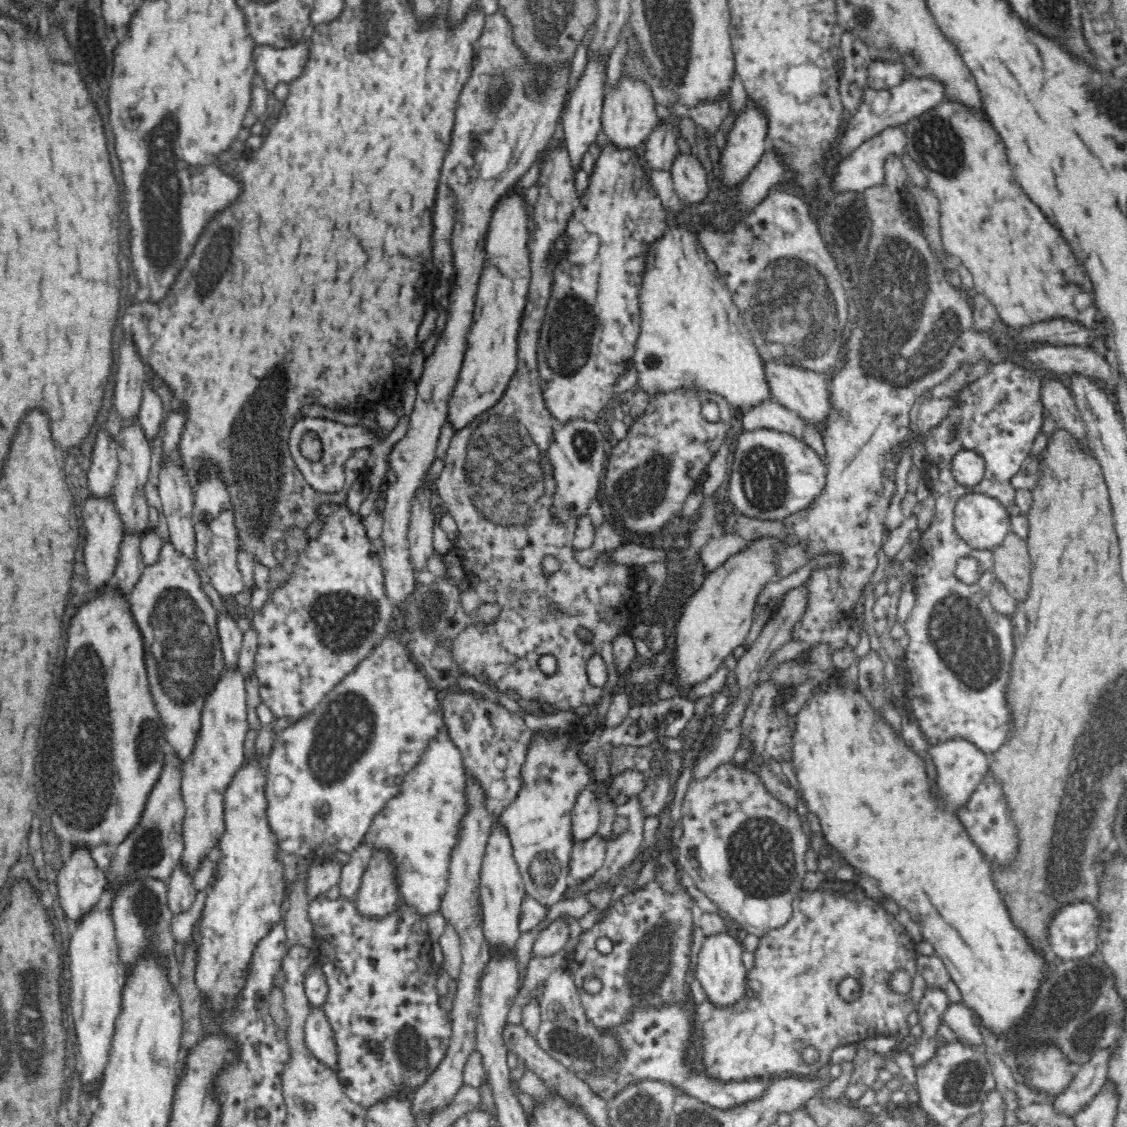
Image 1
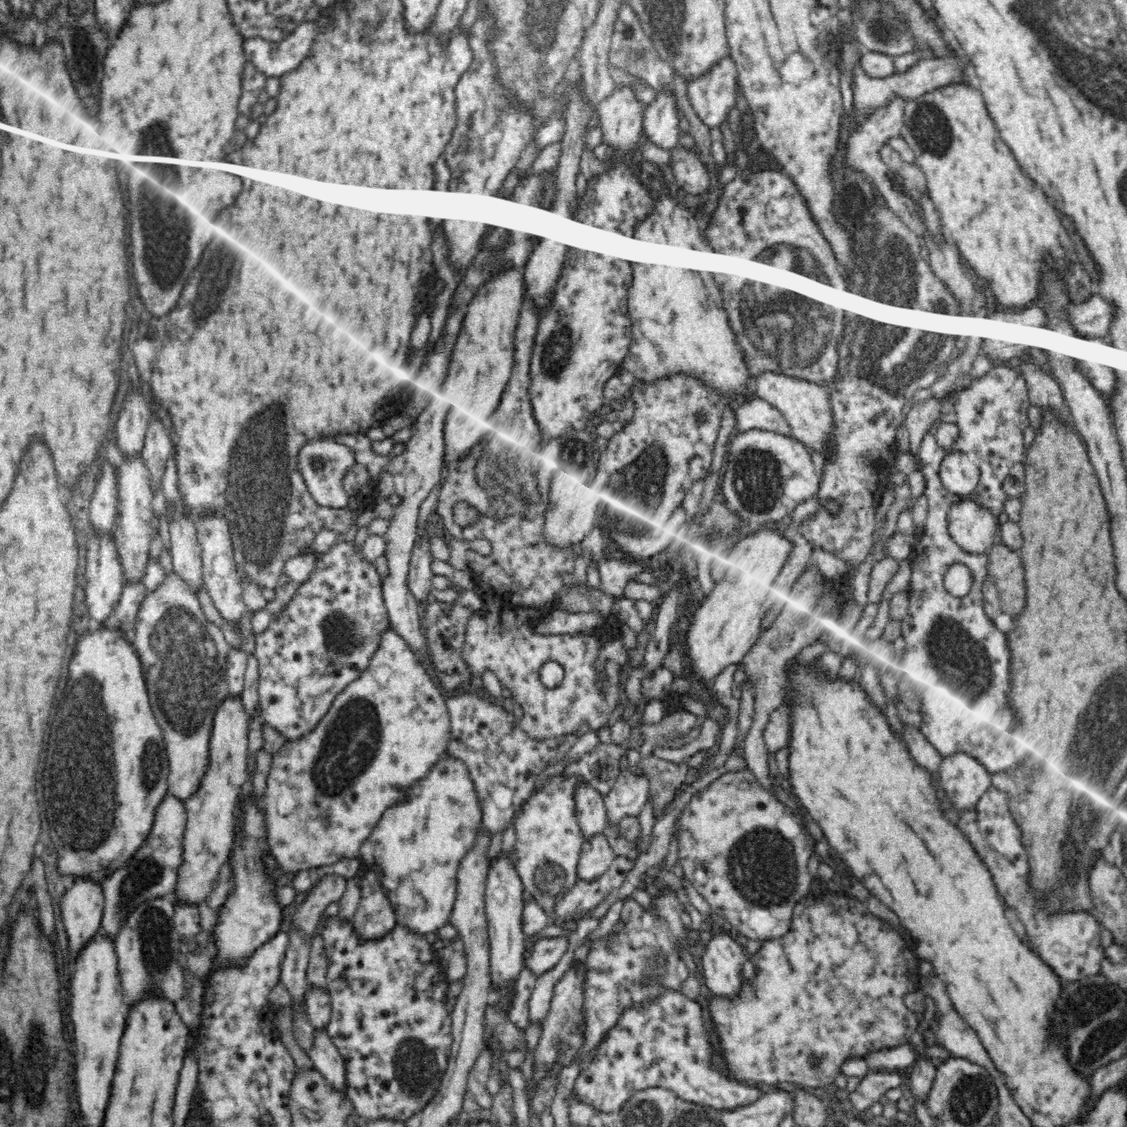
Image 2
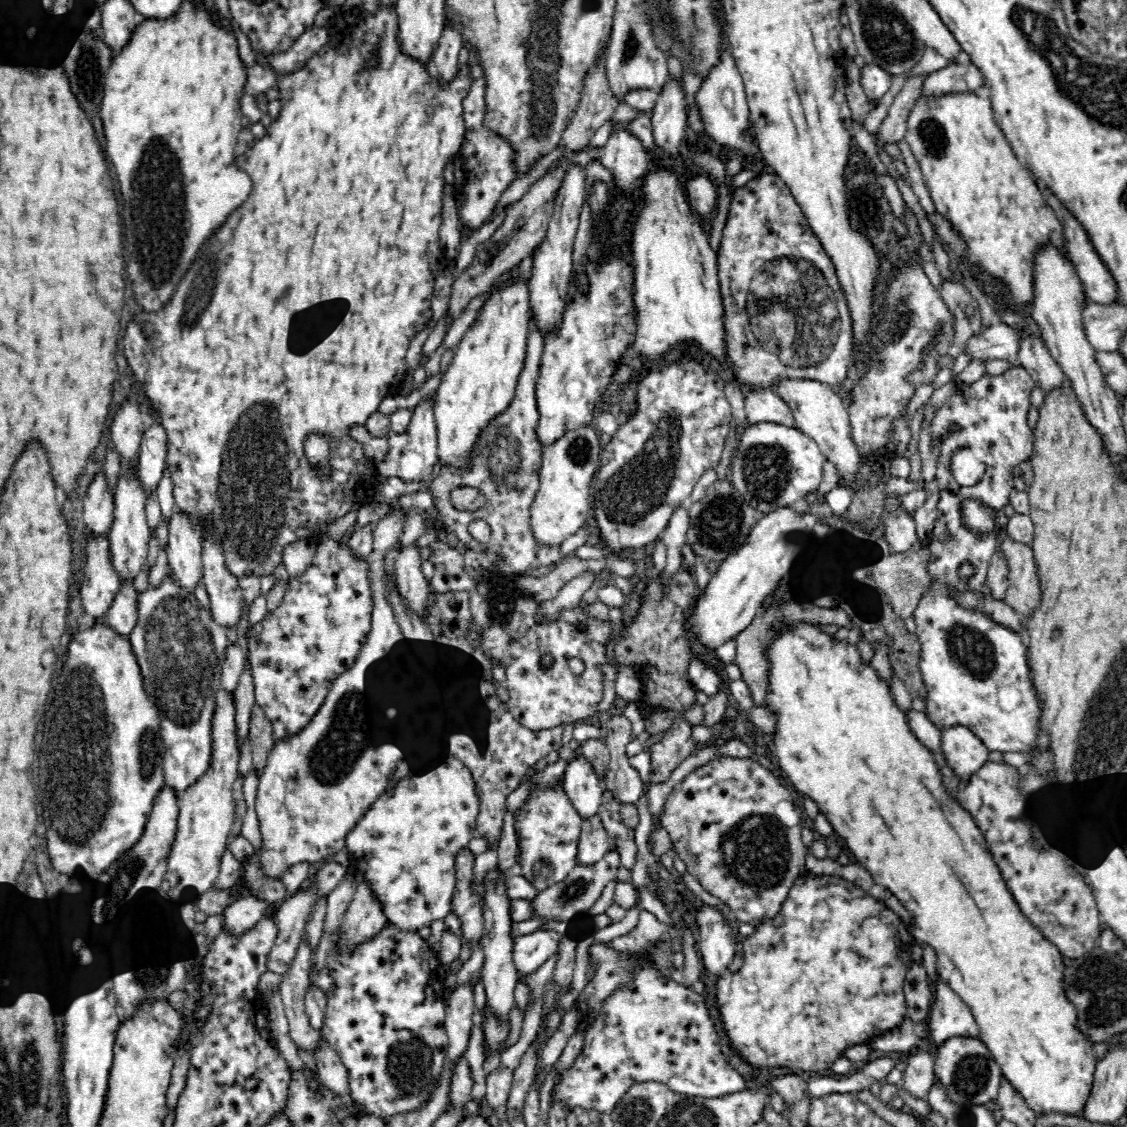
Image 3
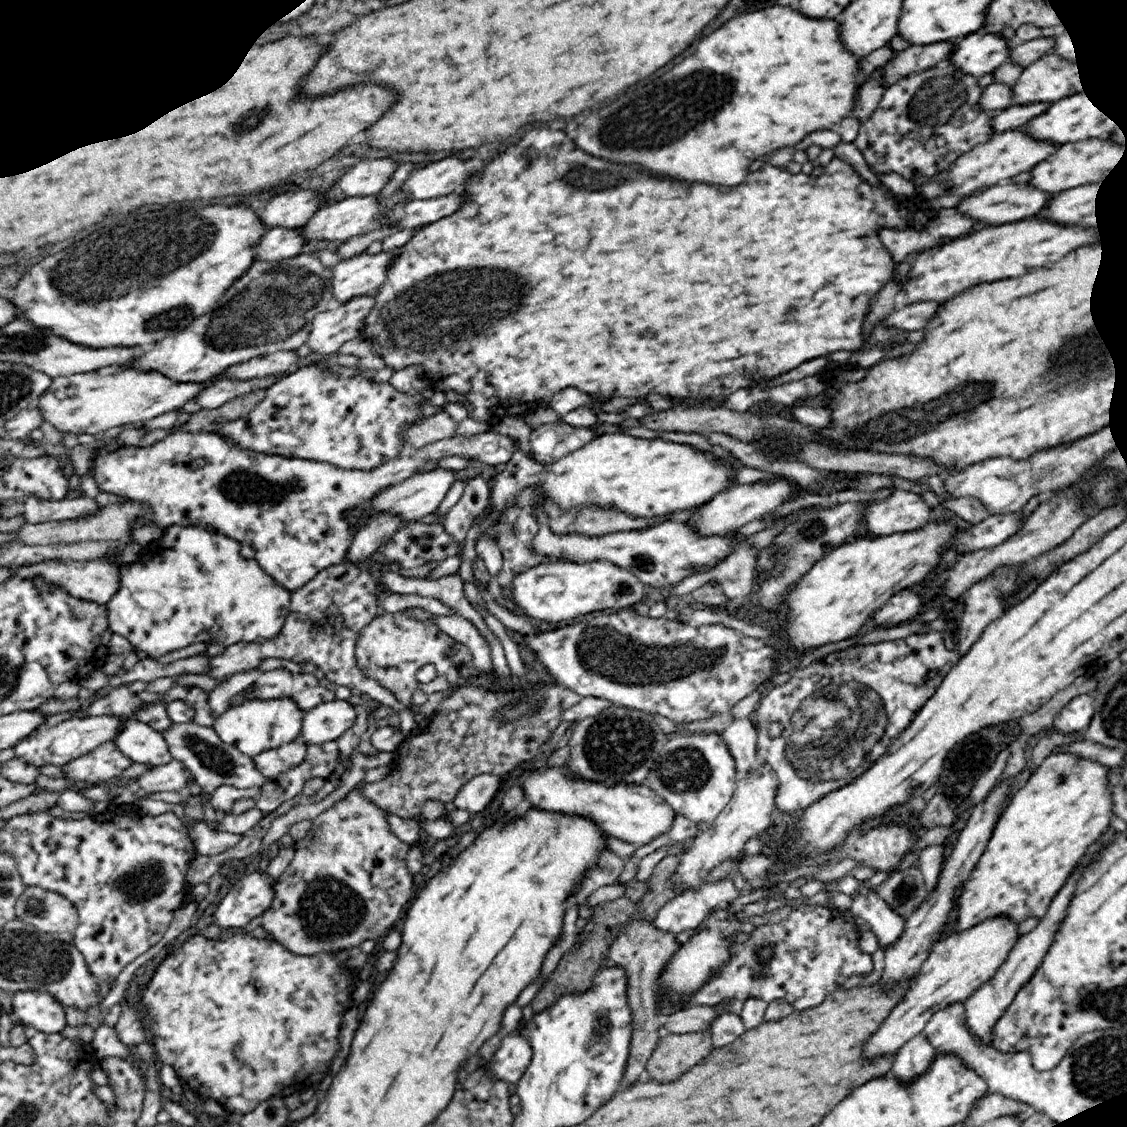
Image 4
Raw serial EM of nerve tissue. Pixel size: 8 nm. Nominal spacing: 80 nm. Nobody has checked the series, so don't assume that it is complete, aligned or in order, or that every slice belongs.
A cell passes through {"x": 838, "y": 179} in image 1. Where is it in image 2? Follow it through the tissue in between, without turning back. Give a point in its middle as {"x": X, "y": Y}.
{"x": 863, "y": 154}

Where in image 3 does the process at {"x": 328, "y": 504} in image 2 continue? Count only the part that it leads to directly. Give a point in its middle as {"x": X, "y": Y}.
{"x": 318, "y": 448}

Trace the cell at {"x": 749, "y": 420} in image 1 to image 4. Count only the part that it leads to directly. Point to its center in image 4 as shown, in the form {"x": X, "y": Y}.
{"x": 740, "y": 739}

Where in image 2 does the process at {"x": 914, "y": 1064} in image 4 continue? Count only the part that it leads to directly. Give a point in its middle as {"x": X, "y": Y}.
{"x": 1102, "y": 377}

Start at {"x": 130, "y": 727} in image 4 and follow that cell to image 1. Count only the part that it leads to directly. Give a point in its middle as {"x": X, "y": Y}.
{"x": 550, "y": 942}

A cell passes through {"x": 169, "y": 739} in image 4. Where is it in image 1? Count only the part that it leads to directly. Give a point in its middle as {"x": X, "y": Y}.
{"x": 621, "y": 851}

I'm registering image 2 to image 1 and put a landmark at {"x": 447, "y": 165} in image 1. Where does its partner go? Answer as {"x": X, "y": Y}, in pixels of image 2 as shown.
{"x": 443, "y": 150}

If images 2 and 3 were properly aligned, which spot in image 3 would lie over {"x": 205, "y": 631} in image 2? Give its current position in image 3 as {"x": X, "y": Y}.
{"x": 202, "y": 615}

